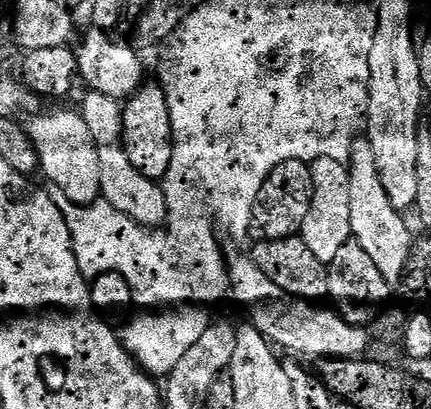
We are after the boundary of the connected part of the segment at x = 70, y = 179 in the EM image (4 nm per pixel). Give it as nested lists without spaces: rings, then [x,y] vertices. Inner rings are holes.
[[[56,110],[53,114],[40,112],[27,123],[26,129],[40,153],[42,174],[45,174],[66,197],[69,203],[91,206],[101,197],[102,164],[94,136],[86,128],[86,120],[80,112]]]

